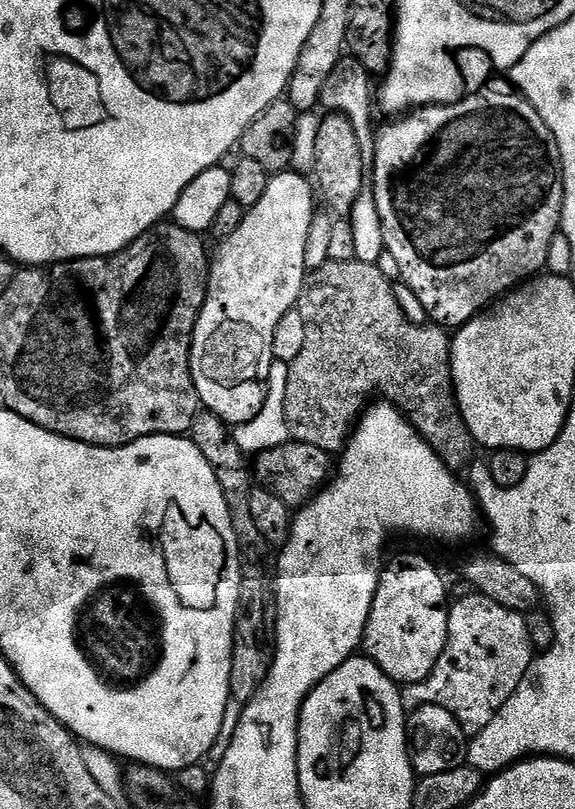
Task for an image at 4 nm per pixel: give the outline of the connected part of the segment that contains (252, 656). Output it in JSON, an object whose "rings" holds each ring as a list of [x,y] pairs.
{"rings":[[[201,410],[194,418],[190,438],[198,450],[202,450],[202,458],[210,462],[214,474],[218,478],[218,486],[222,486],[222,494],[230,510],[230,522],[236,531],[236,541],[240,547],[240,612],[236,615],[236,633],[232,643],[232,665],[230,666],[231,699],[243,706],[258,694],[260,687],[272,669],[276,657],[276,581],[274,579],[274,552],[269,548],[266,538],[258,534],[254,526],[254,517],[250,515],[250,494],[254,487],[254,476],[250,471],[250,460],[246,453],[240,449],[238,442],[234,442],[232,428],[222,419],[210,411]]]}

